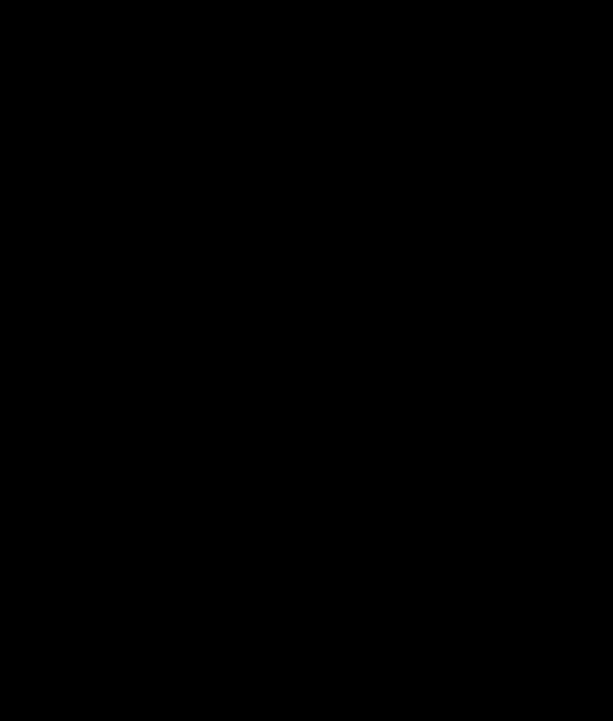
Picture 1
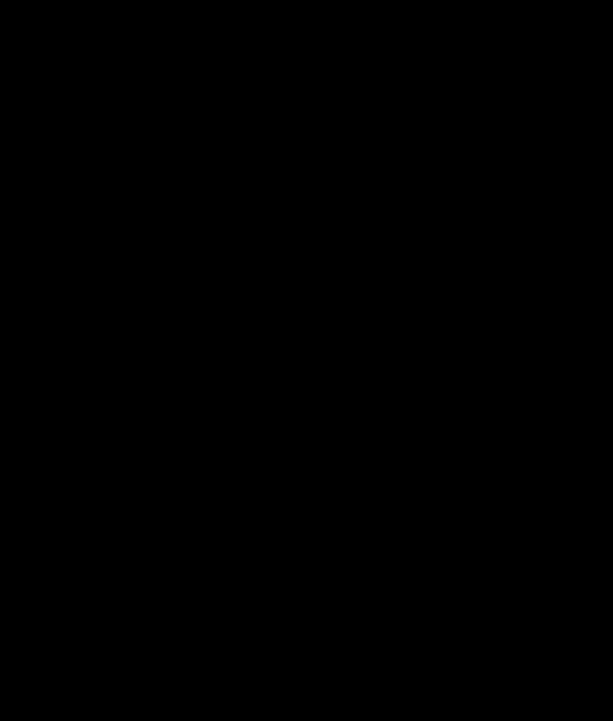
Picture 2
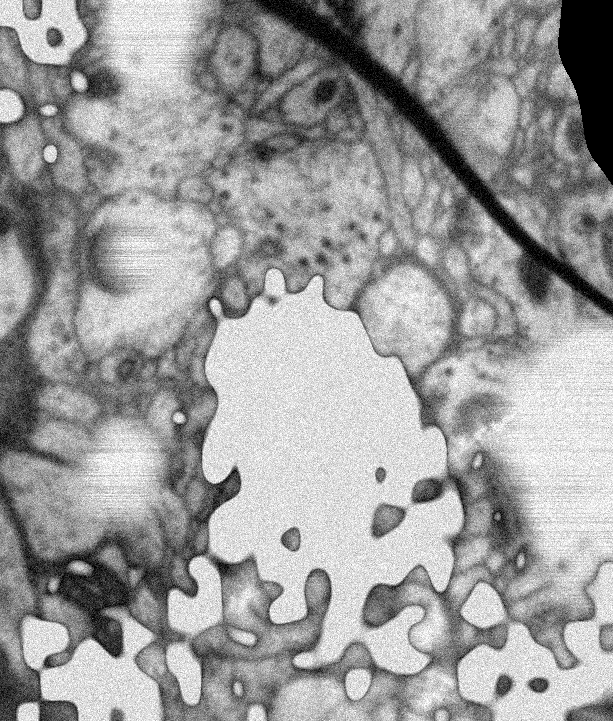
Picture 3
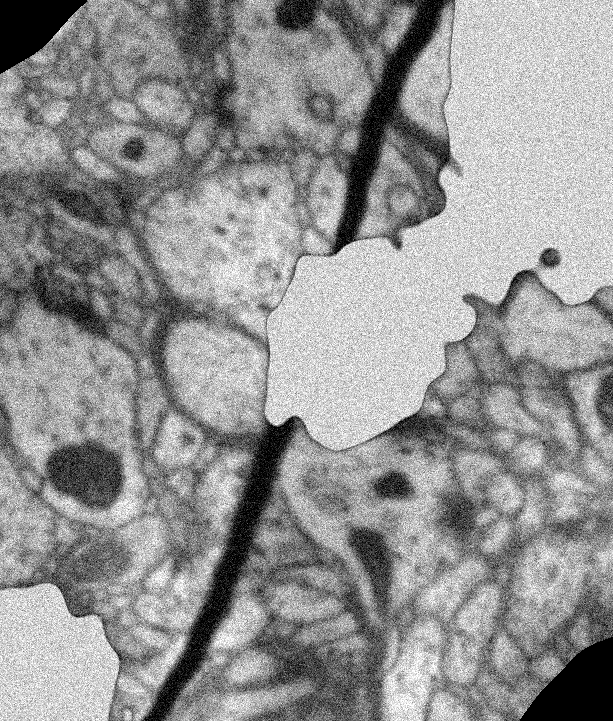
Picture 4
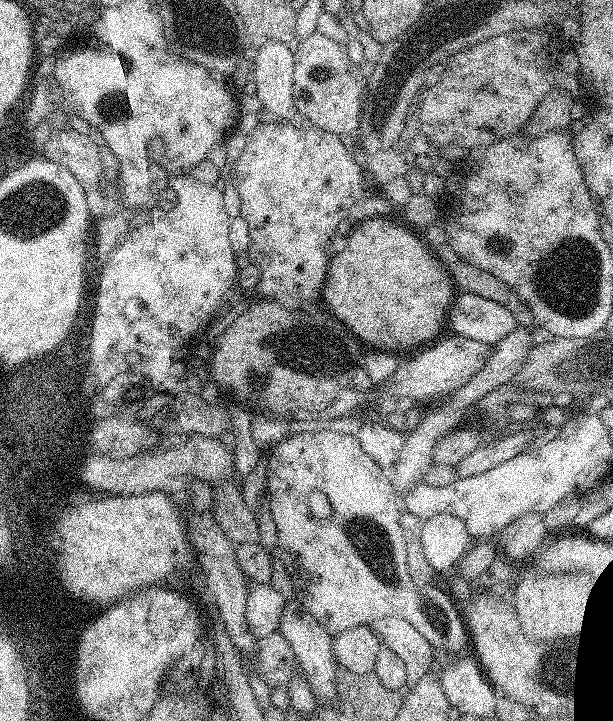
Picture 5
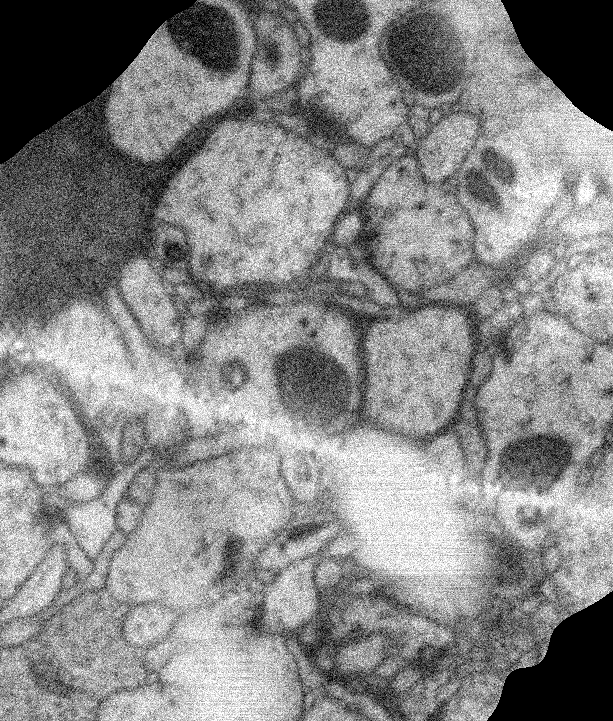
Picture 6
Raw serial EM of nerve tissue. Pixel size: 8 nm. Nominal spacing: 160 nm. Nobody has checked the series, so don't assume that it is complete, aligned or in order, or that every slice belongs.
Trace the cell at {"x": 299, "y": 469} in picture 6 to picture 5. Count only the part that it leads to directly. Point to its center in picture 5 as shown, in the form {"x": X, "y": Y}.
{"x": 381, "y": 446}

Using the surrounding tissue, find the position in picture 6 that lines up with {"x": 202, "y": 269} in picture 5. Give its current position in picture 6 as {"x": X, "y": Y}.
{"x": 279, "y": 233}

